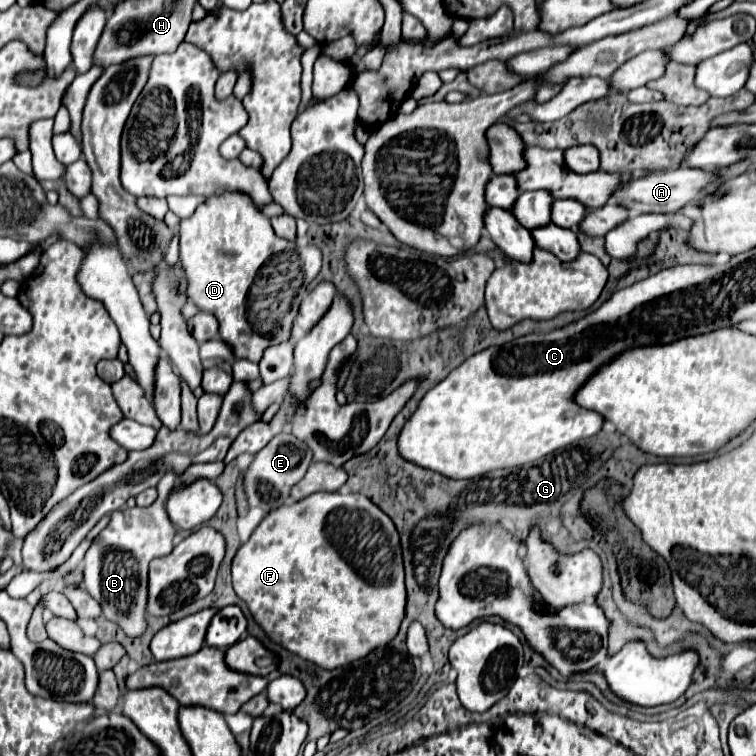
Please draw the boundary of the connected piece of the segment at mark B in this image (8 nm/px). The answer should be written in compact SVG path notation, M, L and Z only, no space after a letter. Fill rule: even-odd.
M165 475L157 485L159 497L149 507L127 507L111 515L107 527L93 539L83 559L83 585L103 607L103 615L115 621L129 637L139 637L145 631L147 603L147 567L155 557L169 555L173 549L175 529L167 517L165 501L175 487L175 477Z

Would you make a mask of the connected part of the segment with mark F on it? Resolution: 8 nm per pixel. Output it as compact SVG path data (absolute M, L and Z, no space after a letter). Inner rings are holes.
M315 493L309 495L297 503L281 505L279 509L273 509L265 515L265 519L257 525L257 529L251 533L251 537L239 547L235 559L233 559L233 589L235 593L247 603L249 611L253 613L255 621L267 631L267 635L289 649L291 653L297 653L299 657L313 661L319 667L335 669L341 665L347 665L355 659L365 657L375 647L387 645L399 631L399 623L405 615L405 583L403 583L403 561L401 561L401 545L399 535L393 525L393 521L365 495L361 493Z

